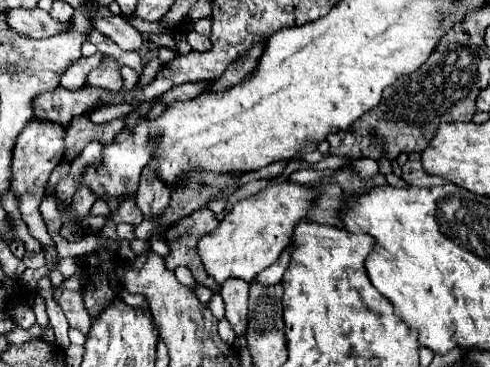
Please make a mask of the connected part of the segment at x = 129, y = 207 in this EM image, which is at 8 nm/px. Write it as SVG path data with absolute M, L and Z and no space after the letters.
M124 199L124 201L120 203L118 213L116 213L116 215L112 215L112 219L114 219L114 223L140 225L140 223L142 223L142 219L144 219L144 215L140 213L140 209L138 209L138 205L136 205L136 201L134 201L134 199Z

